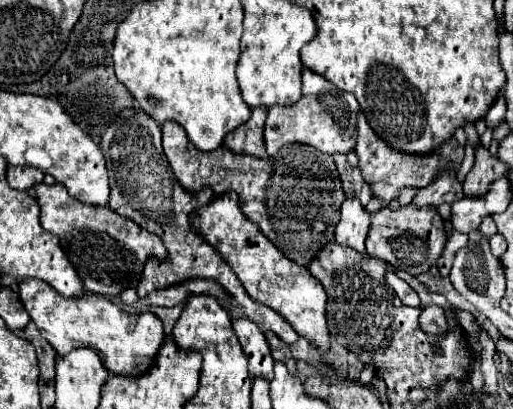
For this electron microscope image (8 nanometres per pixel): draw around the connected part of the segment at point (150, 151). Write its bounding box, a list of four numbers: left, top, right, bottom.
[102,109,298,345]

